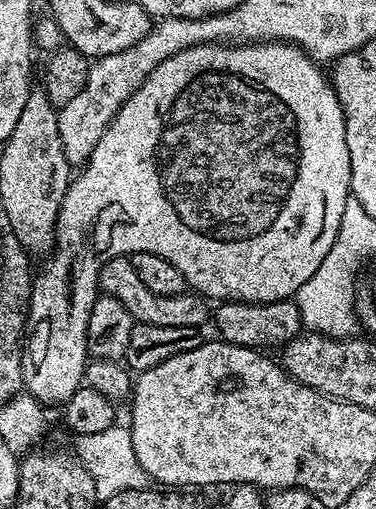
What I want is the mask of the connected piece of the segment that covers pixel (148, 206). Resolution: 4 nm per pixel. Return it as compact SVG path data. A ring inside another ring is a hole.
M220 41L198 43L189 49L181 49L161 61L161 65L157 65L157 69L153 69L153 73L145 77L145 81L132 93L129 101L121 105L105 133L101 133L101 141L97 141L93 153L82 164L80 171L83 172L80 175L78 172L67 186L55 222L55 241L49 255L51 260L47 267L40 271L38 268L31 285L31 300L27 302L25 346L22 348L21 365L26 394L43 405L63 405L84 382L85 368L89 362L89 313L99 291L99 274L104 265L118 255L130 257L139 251L157 253L157 257L165 257L165 261L170 261L179 270L192 292L208 300L215 299L214 301L232 299L242 303L272 303L289 299L299 292L301 285L305 285L309 277L313 277L313 273L317 273L321 261L325 261L325 253L329 253L329 249L333 249L333 241L337 241L337 229L341 229L341 213L345 213L345 205L351 195L351 162L349 145L345 141L343 106L324 68L322 71L319 67L322 66L294 43L260 41L232 45L230 42Z

